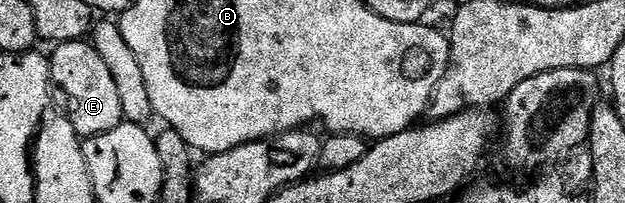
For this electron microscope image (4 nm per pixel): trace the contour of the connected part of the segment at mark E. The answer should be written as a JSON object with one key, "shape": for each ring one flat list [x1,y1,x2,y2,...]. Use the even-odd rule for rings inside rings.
{"shape":[[91,42,58,43,51,51,50,82,59,94,60,91,64,94,63,106,77,135,101,135,125,122,118,85,114,85,114,77,110,74,110,69,106,69,106,61,98,57]]}

